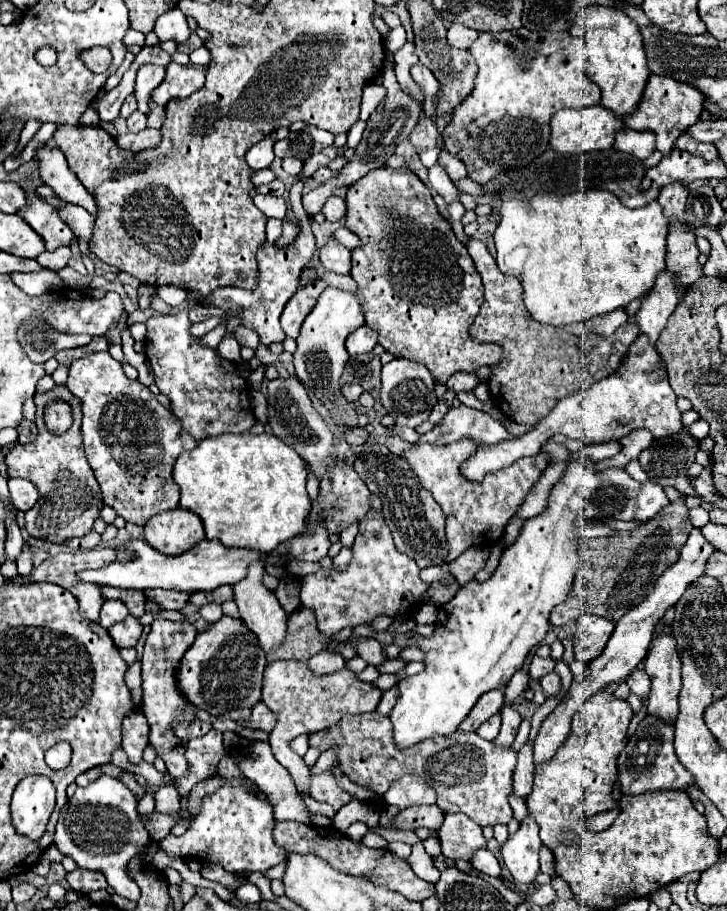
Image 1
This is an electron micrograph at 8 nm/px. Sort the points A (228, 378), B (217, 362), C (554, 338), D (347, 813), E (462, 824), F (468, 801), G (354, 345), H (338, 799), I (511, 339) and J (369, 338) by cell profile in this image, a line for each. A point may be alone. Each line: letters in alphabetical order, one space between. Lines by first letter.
A B
C I
D
E
F
G J
H

